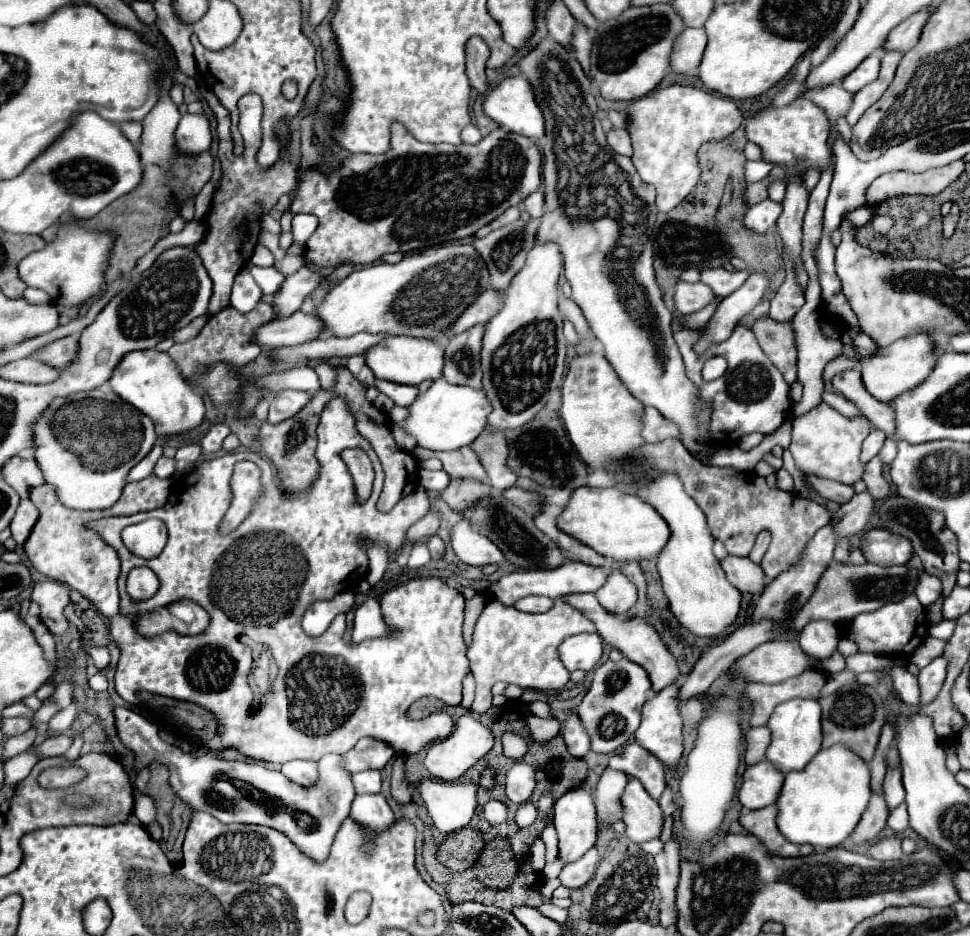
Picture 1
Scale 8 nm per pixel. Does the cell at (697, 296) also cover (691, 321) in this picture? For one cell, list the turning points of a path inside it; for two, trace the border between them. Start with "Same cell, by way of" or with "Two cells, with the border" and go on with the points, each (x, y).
Two cells, with the border (681, 315), (688, 315), (700, 311), (701, 309), (704, 309), (706, 306), (709, 306), (709, 303), (714, 302), (714, 298), (716, 296)

